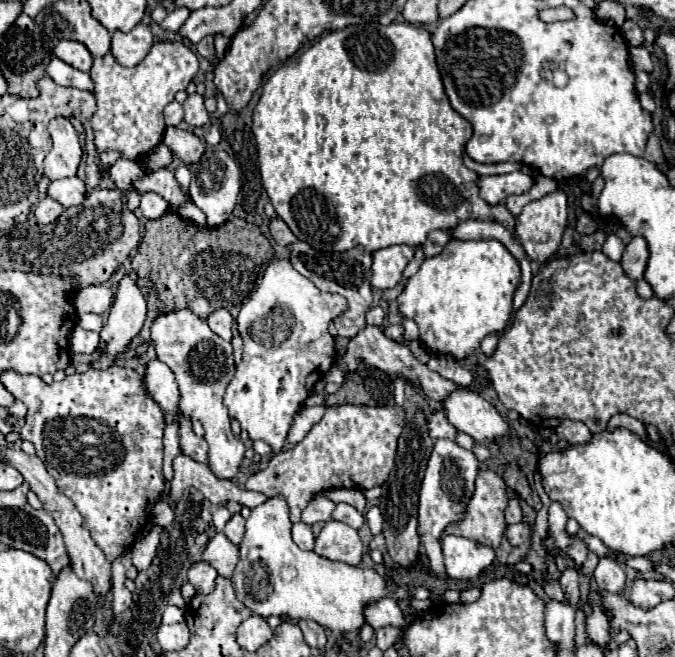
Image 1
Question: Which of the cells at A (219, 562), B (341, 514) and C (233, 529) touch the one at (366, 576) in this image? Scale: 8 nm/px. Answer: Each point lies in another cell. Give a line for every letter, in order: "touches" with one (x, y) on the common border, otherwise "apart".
A: touches (237, 562)
B: apart
C: touches (243, 532)

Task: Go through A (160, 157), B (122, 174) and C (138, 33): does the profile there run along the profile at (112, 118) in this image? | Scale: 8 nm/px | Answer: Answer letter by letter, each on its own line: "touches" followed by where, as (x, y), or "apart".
A: touches (151, 150)
B: touches (129, 159)
C: touches (132, 65)

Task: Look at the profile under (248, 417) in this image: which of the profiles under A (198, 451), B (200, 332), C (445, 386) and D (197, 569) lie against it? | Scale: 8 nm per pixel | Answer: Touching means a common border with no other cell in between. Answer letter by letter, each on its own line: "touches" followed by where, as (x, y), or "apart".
A: apart
B: touches (225, 392)
C: touches (329, 370)
D: apart

